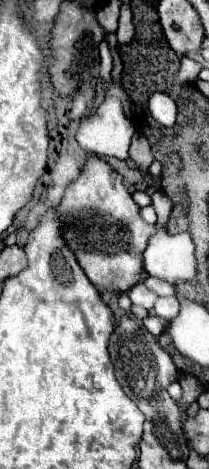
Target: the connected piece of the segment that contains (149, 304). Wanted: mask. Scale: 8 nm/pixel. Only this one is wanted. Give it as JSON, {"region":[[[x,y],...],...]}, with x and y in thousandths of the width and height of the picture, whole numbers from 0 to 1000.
{"region":[[[679,599],[651,603],[651,608],[612,620],[612,629],[622,629],[632,646],[651,646],[651,650],[689,650],[699,659],[727,659],[737,646],[746,646],[746,638],[756,638],[756,629],[746,629],[737,620],[699,616],[699,608],[689,608]]]}

